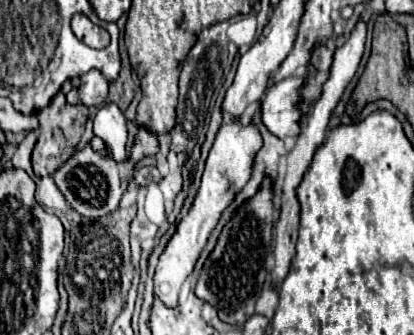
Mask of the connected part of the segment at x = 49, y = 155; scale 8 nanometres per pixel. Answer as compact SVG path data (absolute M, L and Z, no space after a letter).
M57 96L51 102L47 118L43 114L45 114L45 110L41 110L37 114L37 118L39 118L39 138L37 138L37 144L33 148L33 164L35 164L37 170L45 170L47 174L53 174L57 168L61 168L75 154L75 146L79 144L79 138L85 130L89 110L83 104L75 104L75 106L67 104L65 96Z

